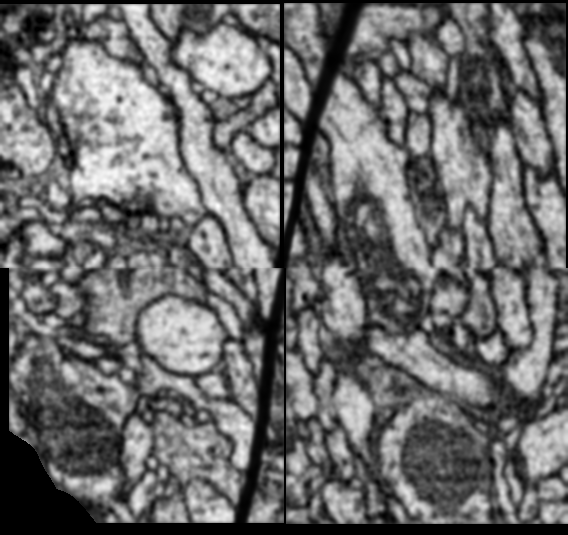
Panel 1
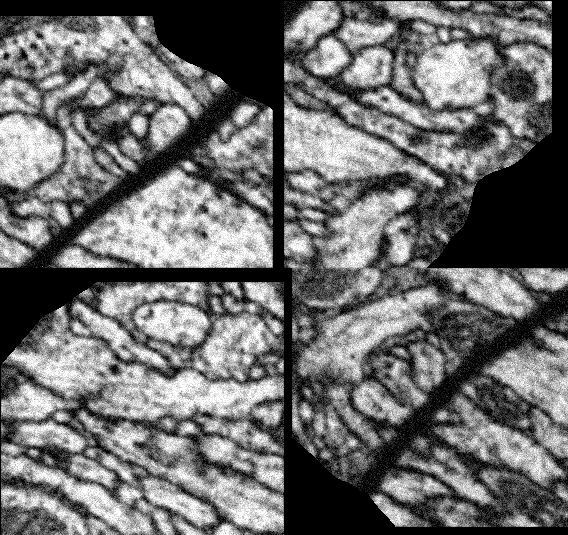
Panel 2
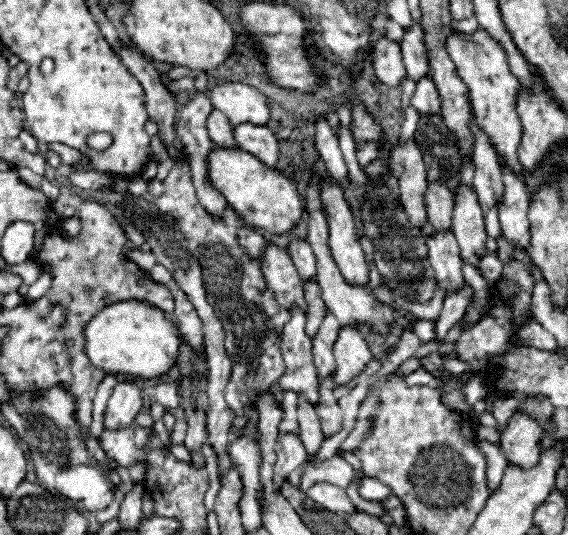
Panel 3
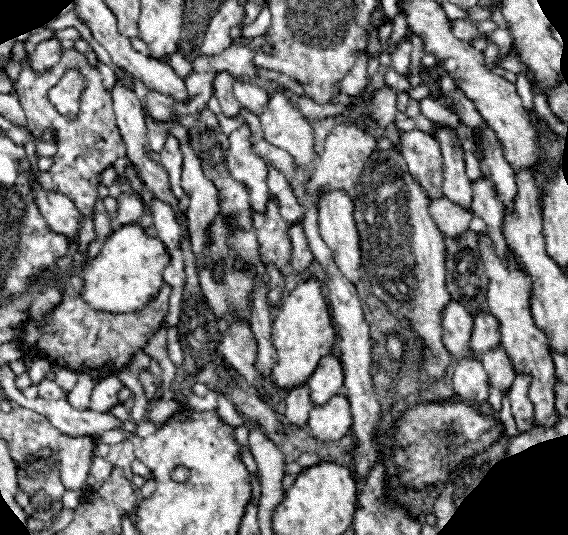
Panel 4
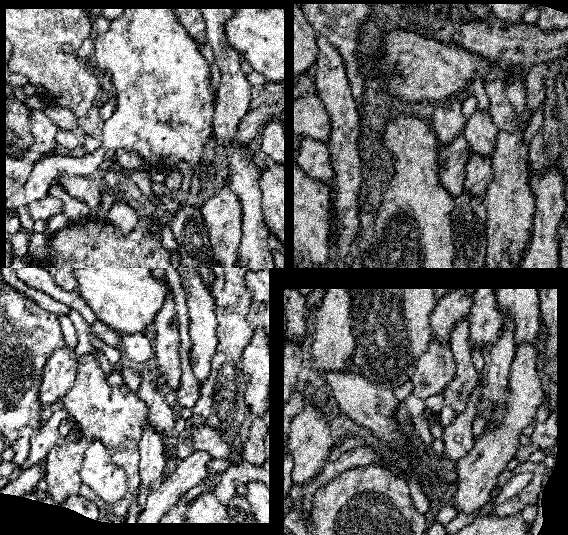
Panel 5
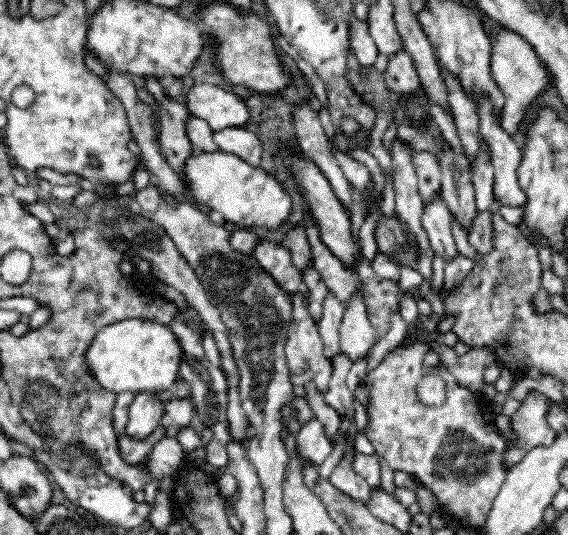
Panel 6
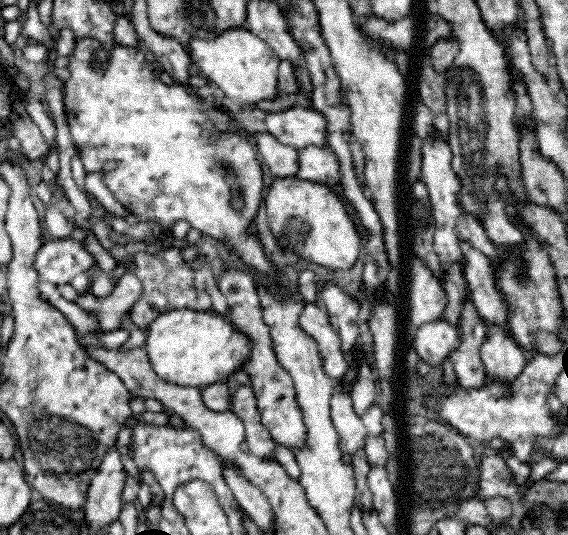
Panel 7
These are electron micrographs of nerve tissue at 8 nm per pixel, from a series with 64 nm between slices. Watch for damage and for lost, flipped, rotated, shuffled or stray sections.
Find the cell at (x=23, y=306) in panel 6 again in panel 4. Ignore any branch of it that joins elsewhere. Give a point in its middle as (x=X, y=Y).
(x=65, y=378)

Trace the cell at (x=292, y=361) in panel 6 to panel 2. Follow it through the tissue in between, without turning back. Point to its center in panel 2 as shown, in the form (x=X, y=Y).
(x=197, y=512)

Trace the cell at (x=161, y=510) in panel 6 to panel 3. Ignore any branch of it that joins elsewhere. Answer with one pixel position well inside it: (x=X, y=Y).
(x=131, y=509)

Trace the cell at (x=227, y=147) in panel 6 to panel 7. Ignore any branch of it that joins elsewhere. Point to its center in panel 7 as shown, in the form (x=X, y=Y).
(x=320, y=165)

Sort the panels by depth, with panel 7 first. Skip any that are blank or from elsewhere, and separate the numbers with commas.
7, 2, 1, 5, 4, 3, 6

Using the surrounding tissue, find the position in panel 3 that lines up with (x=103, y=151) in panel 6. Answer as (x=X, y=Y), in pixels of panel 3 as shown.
(x=117, y=131)

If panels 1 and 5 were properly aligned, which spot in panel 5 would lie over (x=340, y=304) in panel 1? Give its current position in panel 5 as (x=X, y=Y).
(x=325, y=357)

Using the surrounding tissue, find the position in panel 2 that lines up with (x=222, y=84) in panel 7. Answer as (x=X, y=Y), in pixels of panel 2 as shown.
(x=443, y=45)

